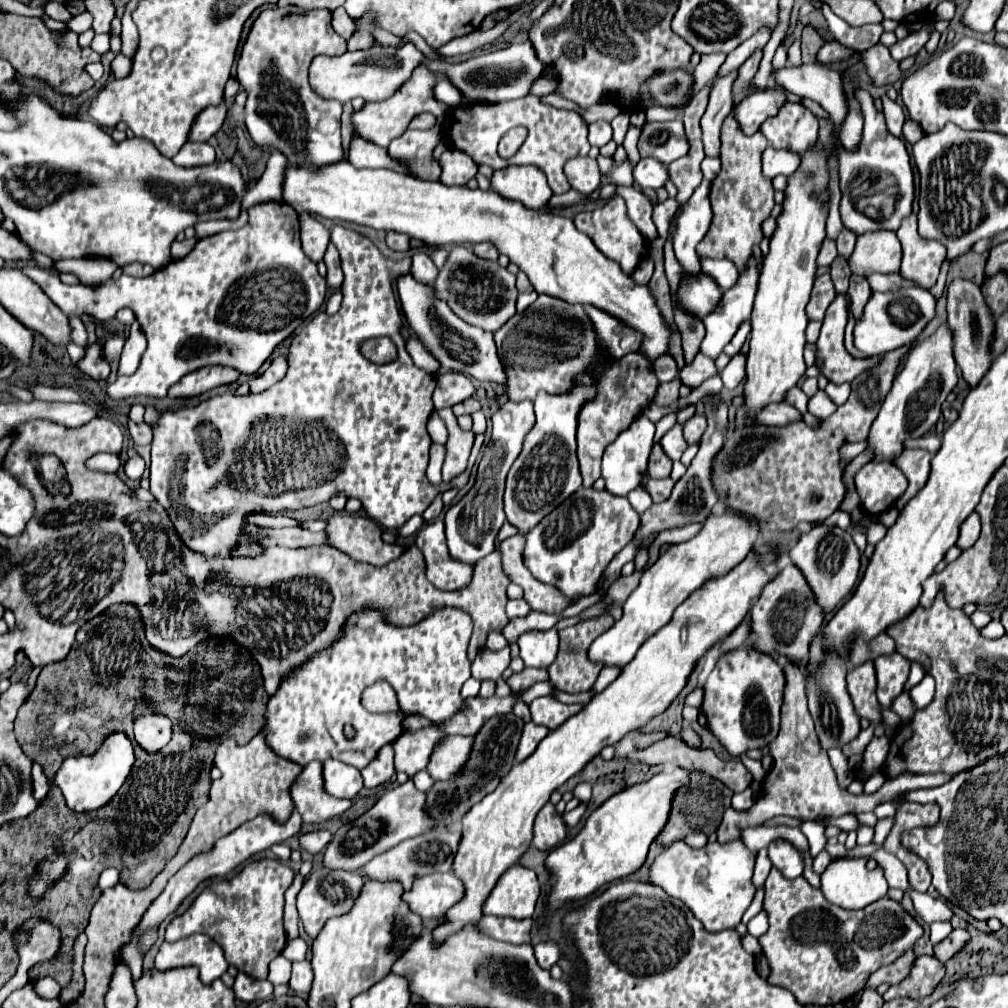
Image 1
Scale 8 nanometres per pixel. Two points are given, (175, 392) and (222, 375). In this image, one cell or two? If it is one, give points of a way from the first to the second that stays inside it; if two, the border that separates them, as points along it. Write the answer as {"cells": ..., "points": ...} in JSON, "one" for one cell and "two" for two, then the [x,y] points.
{"cells":"one","points":[[179,391]]}

